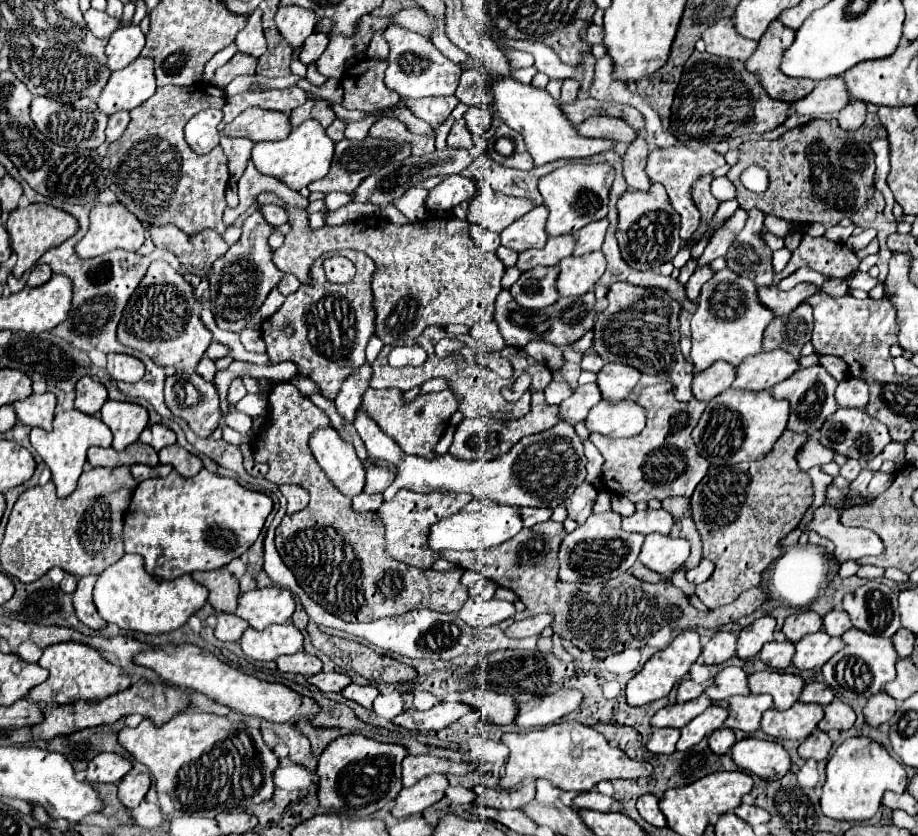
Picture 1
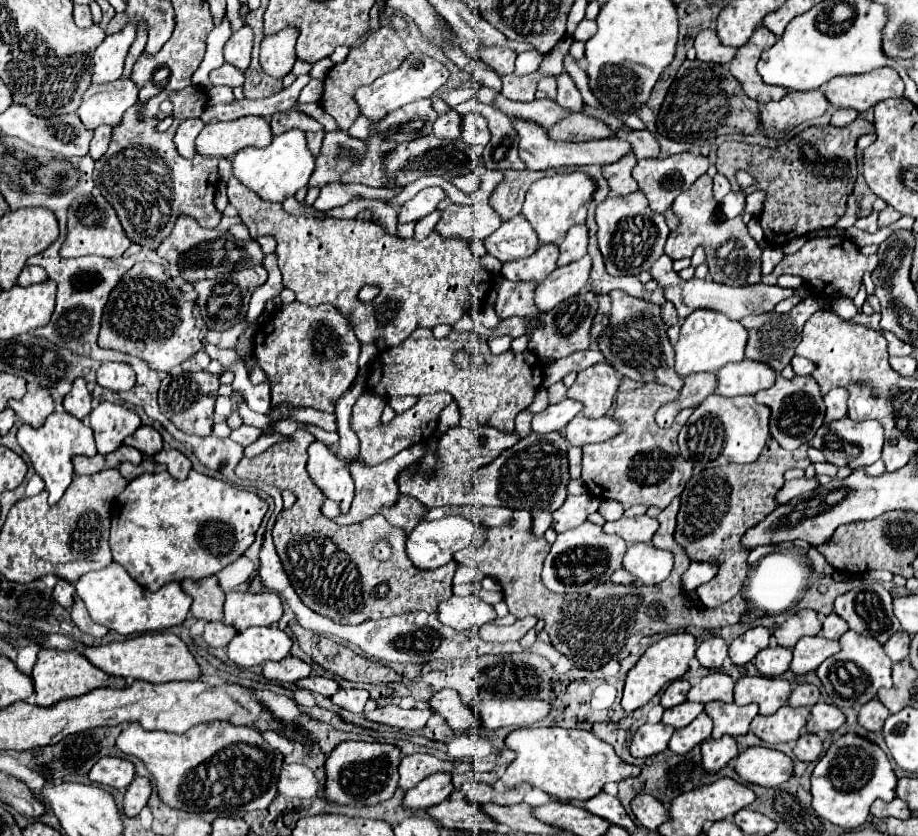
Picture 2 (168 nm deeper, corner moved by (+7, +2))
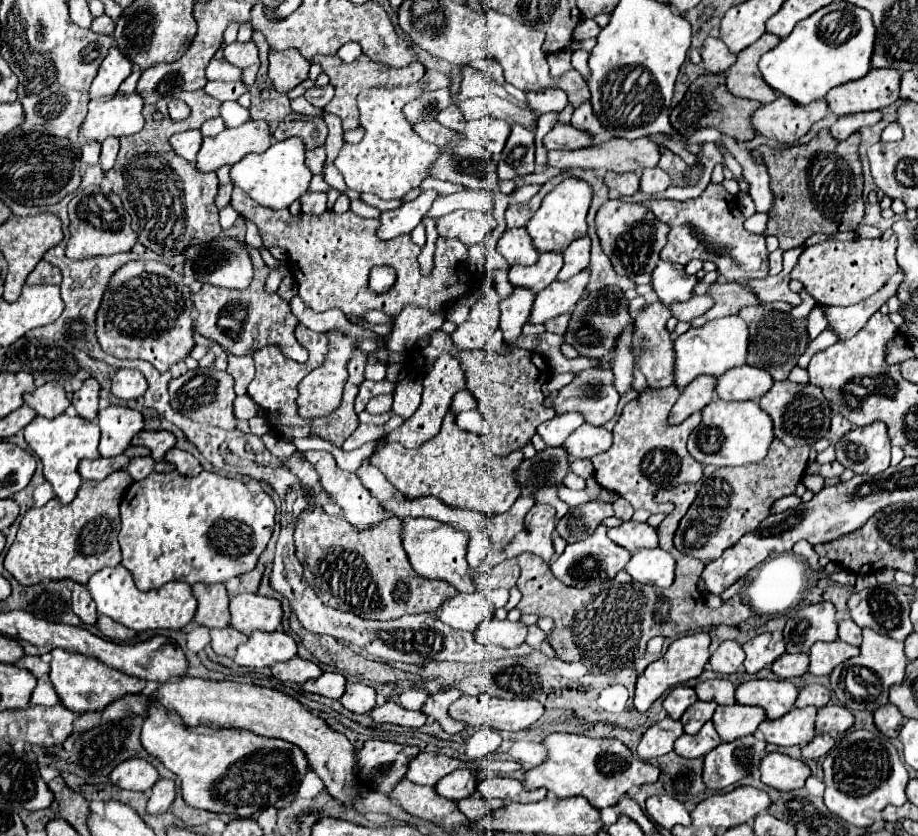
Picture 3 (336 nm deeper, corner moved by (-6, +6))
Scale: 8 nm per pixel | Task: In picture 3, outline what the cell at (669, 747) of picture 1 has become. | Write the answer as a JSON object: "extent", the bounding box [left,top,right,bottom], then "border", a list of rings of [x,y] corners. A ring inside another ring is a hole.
{"extent":[638,717,684,759],"border":[[[670,717],[654,723],[644,735],[638,745],[638,757],[640,759],[654,759],[660,755],[666,755],[672,751],[674,741],[684,733],[682,723],[674,721]]]}

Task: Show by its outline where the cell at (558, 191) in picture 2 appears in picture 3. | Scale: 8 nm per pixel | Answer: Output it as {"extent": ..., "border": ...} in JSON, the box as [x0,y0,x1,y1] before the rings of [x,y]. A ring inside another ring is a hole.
{"extent":[526,177,592,253],"border":[[[566,177],[552,193],[548,193],[544,197],[540,209],[536,211],[536,215],[526,225],[526,231],[532,237],[534,247],[540,253],[546,253],[546,251],[562,253],[574,239],[584,237],[586,235],[586,213],[588,213],[590,201],[592,201],[590,185],[580,181],[580,179]]]}

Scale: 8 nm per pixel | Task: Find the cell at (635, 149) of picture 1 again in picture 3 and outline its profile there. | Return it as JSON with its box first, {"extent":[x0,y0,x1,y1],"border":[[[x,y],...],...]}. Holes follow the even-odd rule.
{"extent":[604,173,638,195],"border":[[[604,173],[604,185],[612,191],[612,193],[620,193],[620,195],[634,195],[638,191],[638,175],[636,173]]]}

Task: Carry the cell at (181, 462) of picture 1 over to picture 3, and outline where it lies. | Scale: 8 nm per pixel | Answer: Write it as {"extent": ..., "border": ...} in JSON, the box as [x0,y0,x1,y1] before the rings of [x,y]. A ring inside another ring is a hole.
{"extent":[166,447,202,477],"border":[[[176,447],[166,453],[166,461],[172,463],[178,469],[178,473],[182,473],[186,477],[200,475],[200,471],[202,471],[202,467],[200,467],[200,463],[198,463],[198,459],[194,455],[190,455],[190,453],[182,451],[182,449],[176,449]]]}

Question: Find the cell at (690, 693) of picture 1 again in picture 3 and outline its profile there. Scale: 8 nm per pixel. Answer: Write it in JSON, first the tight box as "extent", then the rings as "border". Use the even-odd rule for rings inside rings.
{"extent":[664,687,698,719],"border":[[[674,687],[668,693],[668,697],[664,699],[664,709],[668,711],[668,715],[672,719],[680,719],[682,713],[696,701],[698,701],[698,697],[692,687]]]}

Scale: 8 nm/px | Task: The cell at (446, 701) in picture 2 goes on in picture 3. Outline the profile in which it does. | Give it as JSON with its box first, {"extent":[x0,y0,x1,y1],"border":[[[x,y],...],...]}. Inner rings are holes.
{"extent":[420,689,466,733],"border":[[[456,689],[430,695],[430,697],[426,699],[426,703],[422,705],[420,711],[426,713],[426,717],[432,717],[434,721],[438,721],[440,727],[442,727],[446,733],[460,733],[466,725],[460,725],[460,721],[454,721],[454,719],[448,715],[448,707],[450,707],[458,697],[460,697],[460,691],[456,691]]]}

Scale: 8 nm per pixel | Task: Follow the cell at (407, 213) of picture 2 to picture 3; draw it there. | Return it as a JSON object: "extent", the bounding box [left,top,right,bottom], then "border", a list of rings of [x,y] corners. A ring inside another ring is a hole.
{"extent":[376,191,438,241],"border":[[[422,191],[414,201],[406,201],[402,207],[394,209],[394,211],[384,211],[380,213],[378,221],[378,229],[376,235],[384,241],[410,233],[414,231],[414,227],[422,221],[422,217],[426,215],[426,211],[430,209],[432,201],[438,197],[436,191]]]}

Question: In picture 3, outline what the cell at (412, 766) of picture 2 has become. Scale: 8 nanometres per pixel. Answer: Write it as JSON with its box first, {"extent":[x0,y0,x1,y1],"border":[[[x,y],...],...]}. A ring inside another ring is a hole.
{"extent":[406,753,464,787],"border":[[[420,753],[406,773],[406,779],[416,785],[430,785],[434,787],[444,775],[464,767],[464,761],[446,757],[442,753]]]}

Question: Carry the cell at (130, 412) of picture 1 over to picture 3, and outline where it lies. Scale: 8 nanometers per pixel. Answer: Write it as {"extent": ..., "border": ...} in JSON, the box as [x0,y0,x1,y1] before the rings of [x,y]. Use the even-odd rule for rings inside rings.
{"extent":[98,405,144,457],"border":[[[112,405],[98,413],[98,425],[102,431],[98,451],[102,457],[114,457],[124,453],[132,437],[144,429],[144,417],[140,411]]]}

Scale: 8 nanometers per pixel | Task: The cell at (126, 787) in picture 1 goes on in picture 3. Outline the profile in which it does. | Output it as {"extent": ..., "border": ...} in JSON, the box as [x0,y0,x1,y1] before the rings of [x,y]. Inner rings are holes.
{"extent":[148,779,176,813],"border":[[[160,779],[154,789],[152,789],[152,795],[150,795],[150,801],[148,801],[148,813],[166,813],[168,807],[172,805],[176,797],[176,785],[174,781],[168,781],[168,779]]]}

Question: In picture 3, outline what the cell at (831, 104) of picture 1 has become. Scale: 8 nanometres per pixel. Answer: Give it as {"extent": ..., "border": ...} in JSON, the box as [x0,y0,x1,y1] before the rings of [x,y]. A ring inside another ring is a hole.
{"extent":[752,97,828,145],"border":[[[778,97],[768,105],[758,107],[752,113],[752,127],[756,133],[792,145],[800,137],[804,137],[810,127],[820,121],[828,113],[826,101],[814,101],[814,105],[798,107],[792,101],[786,101],[786,97]]]}

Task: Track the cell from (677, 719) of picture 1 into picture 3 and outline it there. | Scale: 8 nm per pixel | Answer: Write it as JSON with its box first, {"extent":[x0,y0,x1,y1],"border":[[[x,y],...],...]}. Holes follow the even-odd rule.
{"extent":[680,701,718,735],"border":[[[696,701],[694,705],[690,705],[690,707],[686,709],[686,713],[682,715],[682,719],[680,719],[682,725],[684,725],[684,733],[696,735],[696,733],[702,729],[702,725],[712,719],[716,707],[718,707],[718,705],[716,705],[714,701],[710,701],[710,703]]]}

